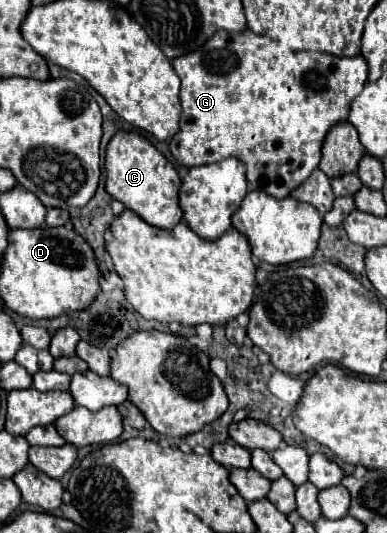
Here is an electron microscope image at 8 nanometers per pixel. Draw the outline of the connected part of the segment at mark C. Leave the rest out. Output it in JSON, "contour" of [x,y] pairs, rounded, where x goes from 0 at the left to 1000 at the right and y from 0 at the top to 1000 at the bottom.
{"contour":[[[300,248],[269,293],[274,319],[274,360],[310,375],[331,394],[357,402],[372,417],[403,428],[444,428],[465,417],[465,386],[460,386],[460,353],[465,330],[444,304],[434,304],[372,255],[351,248]]]}

